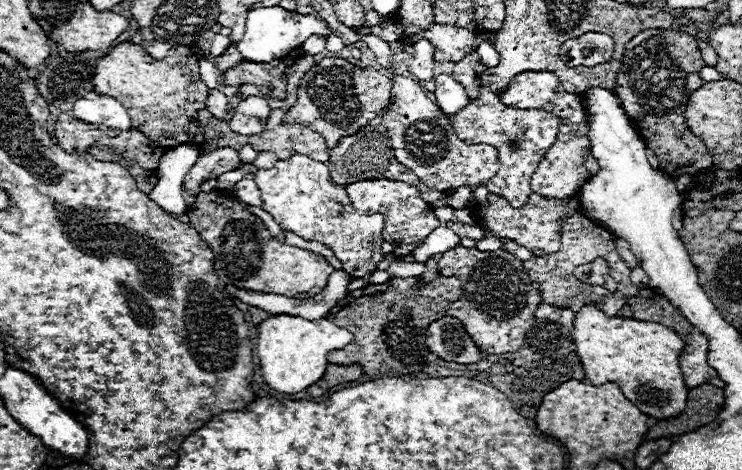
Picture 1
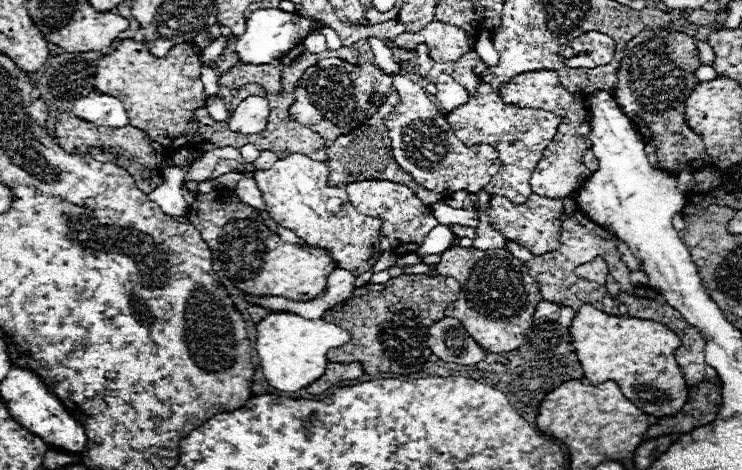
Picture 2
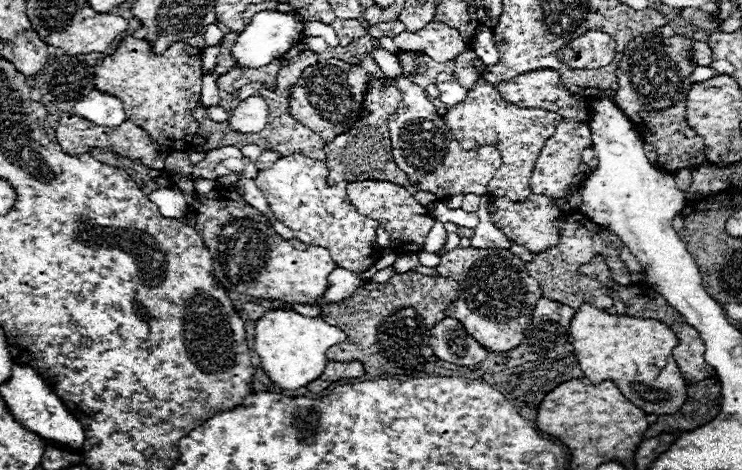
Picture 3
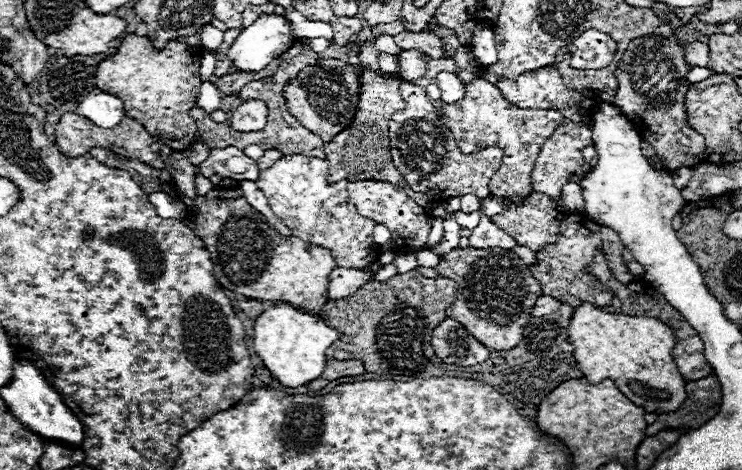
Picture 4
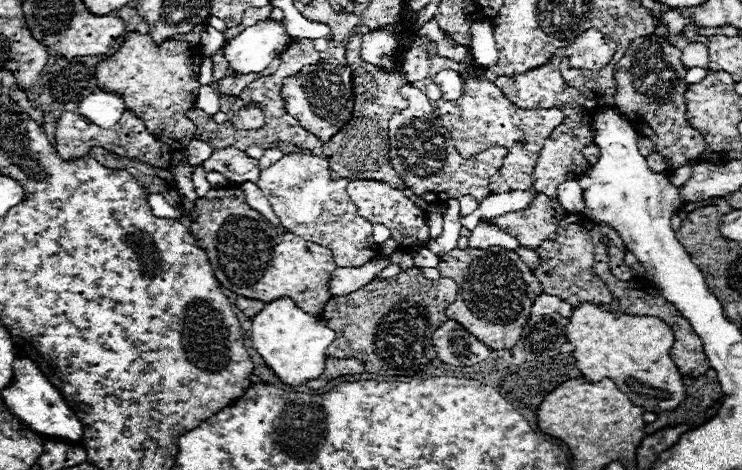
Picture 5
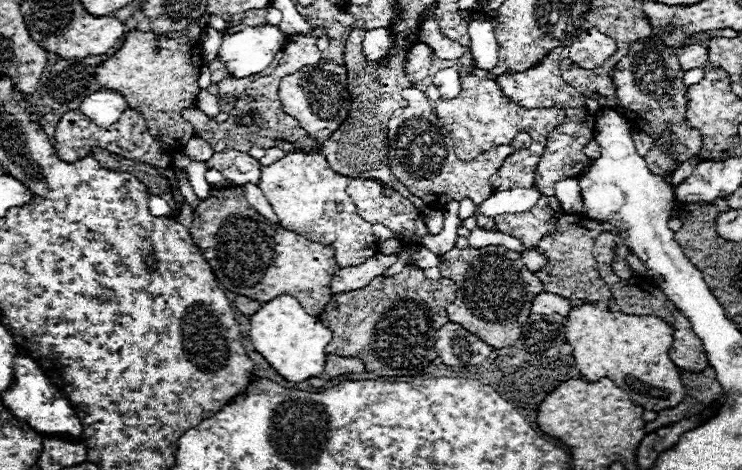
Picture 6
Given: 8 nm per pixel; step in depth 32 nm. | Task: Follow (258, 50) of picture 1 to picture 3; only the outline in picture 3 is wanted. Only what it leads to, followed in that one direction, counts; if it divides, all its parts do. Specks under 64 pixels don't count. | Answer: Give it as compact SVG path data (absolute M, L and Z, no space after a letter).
M262 10L252 16L246 30L238 36L238 40L232 48L232 54L234 54L238 66L260 68L260 66L266 66L268 62L280 58L282 54L286 54L302 38L304 38L302 36L302 22L296 20L292 14L278 12L278 10Z

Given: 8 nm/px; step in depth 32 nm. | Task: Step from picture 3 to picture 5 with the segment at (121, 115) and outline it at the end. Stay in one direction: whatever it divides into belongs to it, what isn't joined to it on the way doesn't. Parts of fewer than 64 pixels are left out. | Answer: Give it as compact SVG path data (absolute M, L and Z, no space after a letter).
M94 90L78 106L78 114L84 114L100 128L112 128L116 122L120 122L124 110L124 100L118 94L104 90Z

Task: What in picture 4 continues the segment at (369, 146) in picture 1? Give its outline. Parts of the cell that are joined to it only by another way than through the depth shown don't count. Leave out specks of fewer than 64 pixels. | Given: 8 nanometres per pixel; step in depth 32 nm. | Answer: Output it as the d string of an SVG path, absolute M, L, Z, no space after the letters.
M364 70L362 76L362 90L360 90L360 102L358 102L358 110L356 110L356 118L350 124L350 128L346 128L344 132L336 134L332 138L332 142L328 142L324 146L326 152L326 160L330 166L330 176L332 182L338 180L384 180L384 182L392 182L394 186L402 186L404 190L408 190L406 194L410 198L414 198L420 206L428 206L430 198L424 194L416 194L410 190L408 182L404 182L404 176L396 170L392 158L390 158L390 138L388 138L388 118L404 108L404 100L400 96L398 90L400 84L400 76L378 76L370 70Z

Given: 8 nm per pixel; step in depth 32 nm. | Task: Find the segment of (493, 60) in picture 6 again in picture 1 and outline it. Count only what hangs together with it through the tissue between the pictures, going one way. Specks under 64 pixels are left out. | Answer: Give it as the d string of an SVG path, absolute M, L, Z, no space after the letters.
M482 42L480 46L478 46L478 56L480 56L480 62L484 62L488 68L494 68L494 66L498 66L498 52L494 50L494 46L492 44L488 44L488 42Z

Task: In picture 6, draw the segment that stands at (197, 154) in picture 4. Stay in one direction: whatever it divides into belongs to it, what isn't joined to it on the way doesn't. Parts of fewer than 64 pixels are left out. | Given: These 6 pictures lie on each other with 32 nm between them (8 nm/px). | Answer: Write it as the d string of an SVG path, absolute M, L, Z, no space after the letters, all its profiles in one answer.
M190 138L190 144L184 148L184 154L190 158L190 160L196 160L196 162L206 162L210 160L210 156L214 154L214 150L202 140L202 138Z

